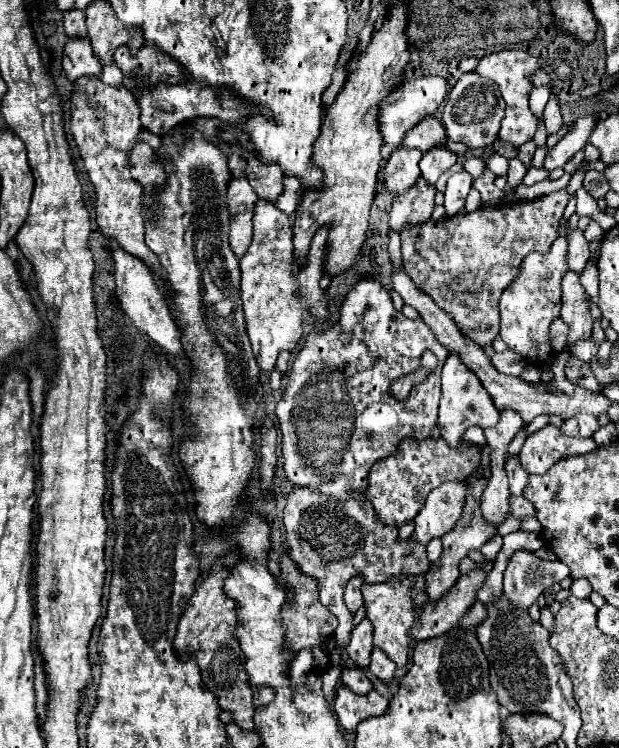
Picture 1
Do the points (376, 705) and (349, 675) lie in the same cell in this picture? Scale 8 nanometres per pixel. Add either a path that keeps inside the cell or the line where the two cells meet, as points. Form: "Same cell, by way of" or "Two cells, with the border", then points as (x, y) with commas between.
Two cells, with the border (342, 684), (348, 686), (350, 690), (353, 690), (355, 693), (358, 694), (365, 694), (371, 692), (373, 689)

